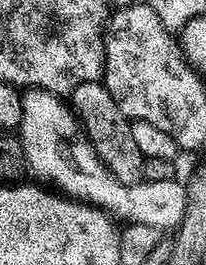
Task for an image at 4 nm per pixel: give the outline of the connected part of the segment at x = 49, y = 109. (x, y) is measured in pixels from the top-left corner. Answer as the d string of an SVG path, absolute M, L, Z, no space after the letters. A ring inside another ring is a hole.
M26 90L21 96L19 138L20 154L26 168L37 178L34 180L48 185L54 192L97 207L125 225L138 223L162 229L181 226L185 212L185 183L176 178L150 183L120 183L97 156L72 106L62 96L53 95L50 91Z

